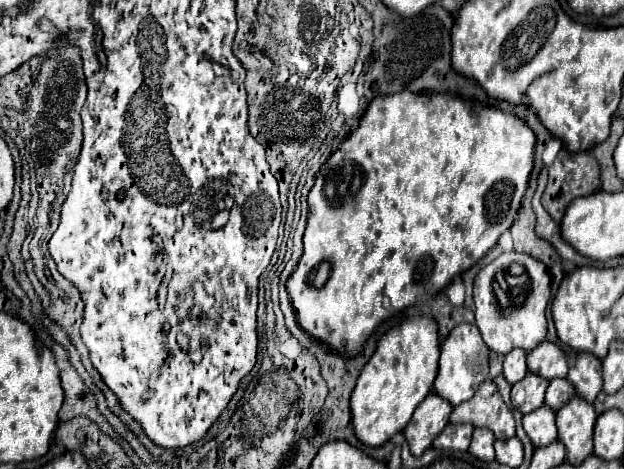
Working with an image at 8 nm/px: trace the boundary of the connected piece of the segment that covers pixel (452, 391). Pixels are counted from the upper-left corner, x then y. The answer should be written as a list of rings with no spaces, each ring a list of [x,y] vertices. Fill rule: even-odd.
[[[459,324],[451,330],[451,334],[441,344],[441,362],[439,362],[439,374],[435,378],[433,390],[437,396],[451,402],[451,406],[457,406],[465,400],[469,400],[477,386],[487,378],[489,372],[489,348],[485,346],[479,330],[473,324]]]

